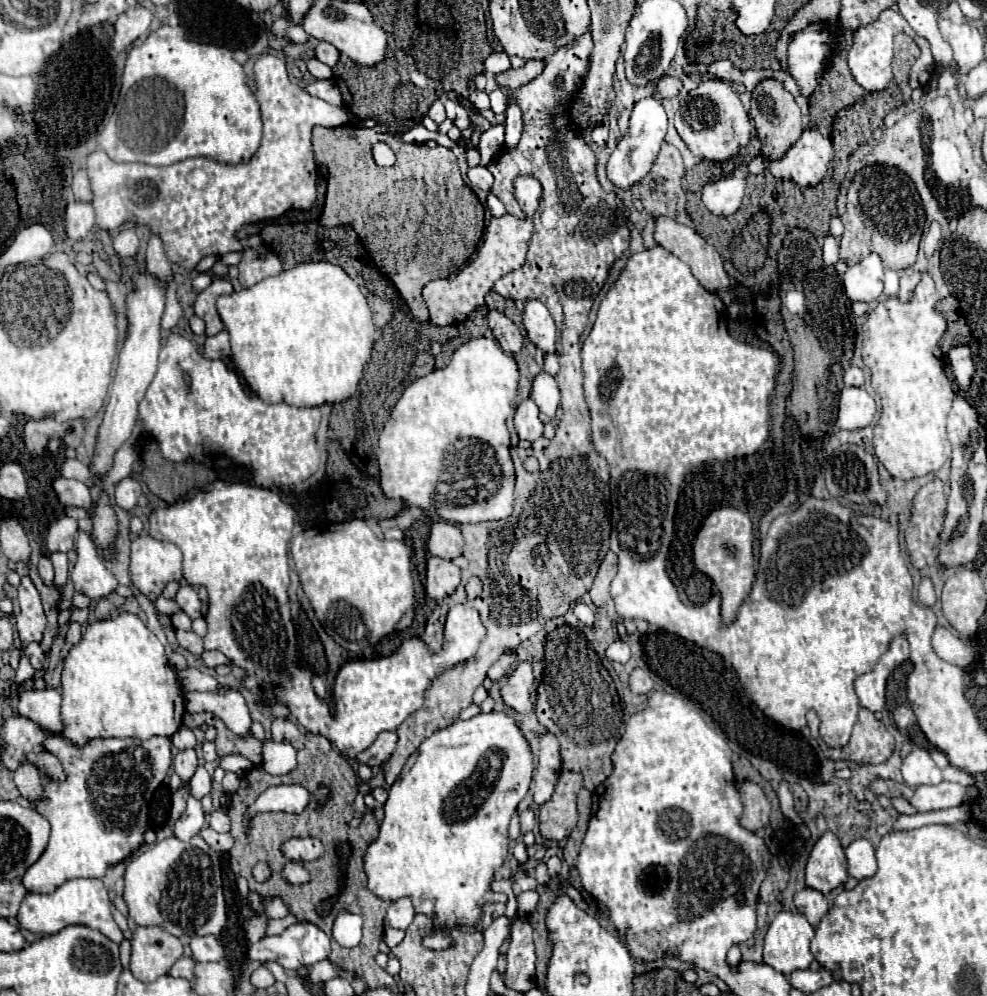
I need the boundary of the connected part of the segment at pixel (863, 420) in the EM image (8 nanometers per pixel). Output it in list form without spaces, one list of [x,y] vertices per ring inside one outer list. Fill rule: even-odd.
[[[843,388],[839,400],[839,414],[837,414],[837,428],[843,430],[857,430],[865,428],[873,422],[875,416],[875,400],[863,388]]]

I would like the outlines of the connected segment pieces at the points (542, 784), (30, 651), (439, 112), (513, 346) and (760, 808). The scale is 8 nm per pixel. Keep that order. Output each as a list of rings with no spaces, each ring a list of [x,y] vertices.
[[[545,732],[539,734],[537,740],[539,740],[539,764],[533,774],[533,782],[535,782],[535,804],[541,806],[551,798],[555,790],[555,782],[561,770],[561,754],[555,734]]]
[[[31,642],[31,644],[25,646],[25,656],[31,660],[31,664],[33,664],[35,670],[41,670],[43,668],[45,654],[43,654],[43,650],[41,650],[41,646],[37,642]]]
[[[438,99],[433,103],[427,112],[427,116],[429,116],[435,122],[439,122],[439,124],[441,124],[441,122],[447,118],[445,107],[441,100]]]
[[[489,310],[489,326],[495,334],[495,338],[499,340],[501,348],[509,354],[515,354],[521,350],[523,346],[523,336],[519,332],[519,328],[501,312],[497,310]]]
[[[751,780],[737,782],[739,796],[743,800],[743,814],[739,824],[751,832],[757,832],[769,824],[769,800],[765,798],[761,786]]]

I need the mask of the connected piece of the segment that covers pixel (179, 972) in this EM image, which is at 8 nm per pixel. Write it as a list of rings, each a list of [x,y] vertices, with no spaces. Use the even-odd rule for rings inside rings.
[[[183,956],[183,958],[179,958],[179,960],[171,966],[169,976],[191,980],[191,978],[193,978],[193,968],[195,968],[195,960],[193,960],[193,958],[185,958],[185,956]]]

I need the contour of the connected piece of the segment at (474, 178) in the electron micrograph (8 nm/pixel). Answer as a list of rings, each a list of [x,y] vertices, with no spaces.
[[[475,166],[475,168],[469,168],[469,180],[471,180],[471,186],[475,188],[481,188],[485,192],[491,190],[491,184],[493,184],[493,176],[491,172],[485,168],[485,166]]]

